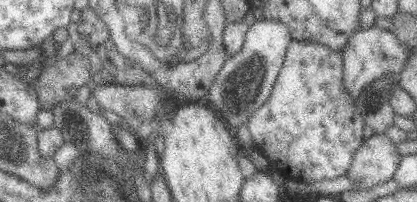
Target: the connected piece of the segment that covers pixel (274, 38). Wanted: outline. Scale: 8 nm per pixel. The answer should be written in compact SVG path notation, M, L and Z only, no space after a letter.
M258 19L243 35L243 48L225 63L215 75L204 102L216 111L227 124L228 131L235 135L240 124L247 122L249 115L255 112L270 95L278 72L283 65L287 46L291 43L289 29L282 22Z

